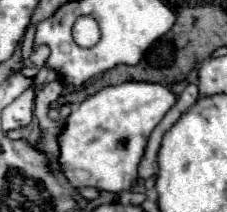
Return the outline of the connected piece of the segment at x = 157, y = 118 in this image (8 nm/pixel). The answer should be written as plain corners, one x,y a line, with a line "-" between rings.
138,81
104,87
102,91
80,103
78,109
66,117
64,131
58,137
62,153
60,165
68,183
72,187
96,187
98,191
110,191
110,193
132,189
134,181
138,181
138,165
148,145
148,137
174,103
176,95
170,91
170,87
160,83
138,83

